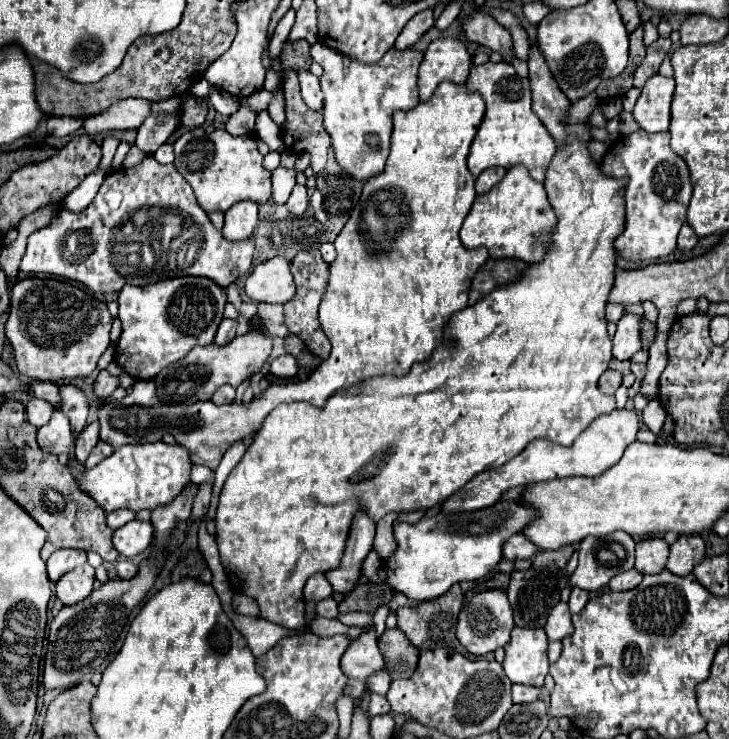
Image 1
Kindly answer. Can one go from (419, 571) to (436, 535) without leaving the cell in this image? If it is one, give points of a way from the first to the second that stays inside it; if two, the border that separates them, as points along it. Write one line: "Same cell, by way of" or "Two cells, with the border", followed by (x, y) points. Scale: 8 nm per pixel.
Same cell, by way of (431, 554)

